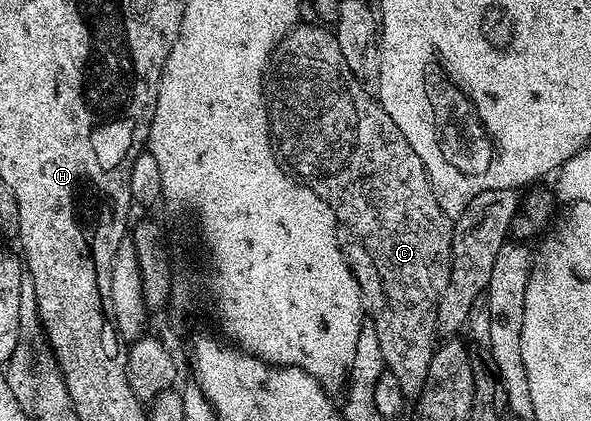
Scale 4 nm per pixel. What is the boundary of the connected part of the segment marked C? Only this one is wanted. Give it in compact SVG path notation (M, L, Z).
M296 24L292 30L282 38L277 44L277 48L271 54L269 69L265 75L265 101L267 103L267 117L271 123L271 148L275 151L276 158L279 159L280 166L288 174L299 179L303 185L307 186L329 208L333 208L333 216L337 220L337 240L339 241L339 251L343 253L345 260L353 276L359 285L359 291L363 297L363 308L366 317L377 328L377 341L381 343L381 356L383 357L384 367L401 384L401 392L404 399L418 399L421 388L425 384L425 372L429 372L429 360L431 352L435 349L437 342L437 304L441 292L445 292L445 284L451 271L451 228L452 219L446 209L441 204L437 204L437 196L431 187L429 176L425 172L425 164L421 164L421 156L409 148L409 140L401 136L401 128L389 120L389 116L379 105L367 89L349 72L349 64L345 56L341 56L341 44L337 44L334 33L323 26L303 26Z

